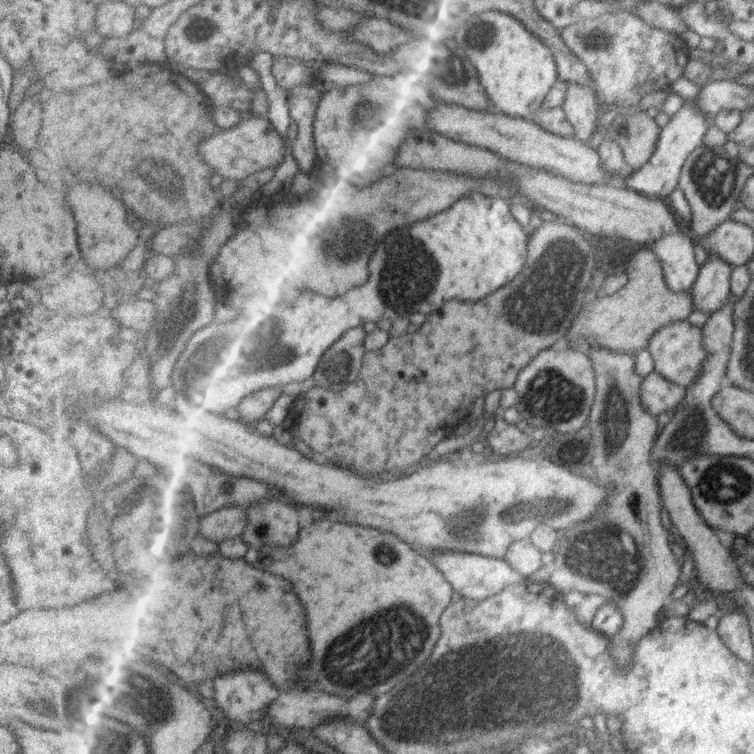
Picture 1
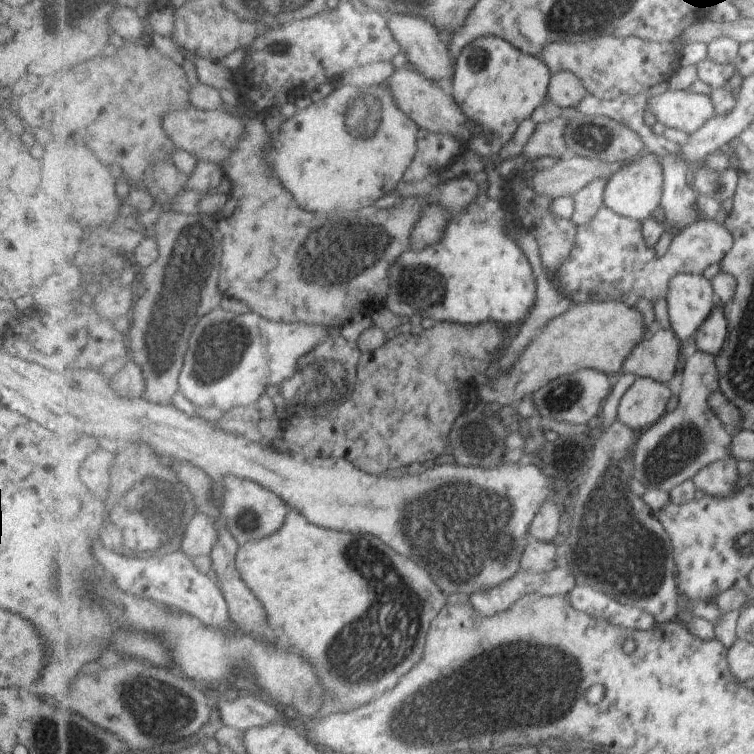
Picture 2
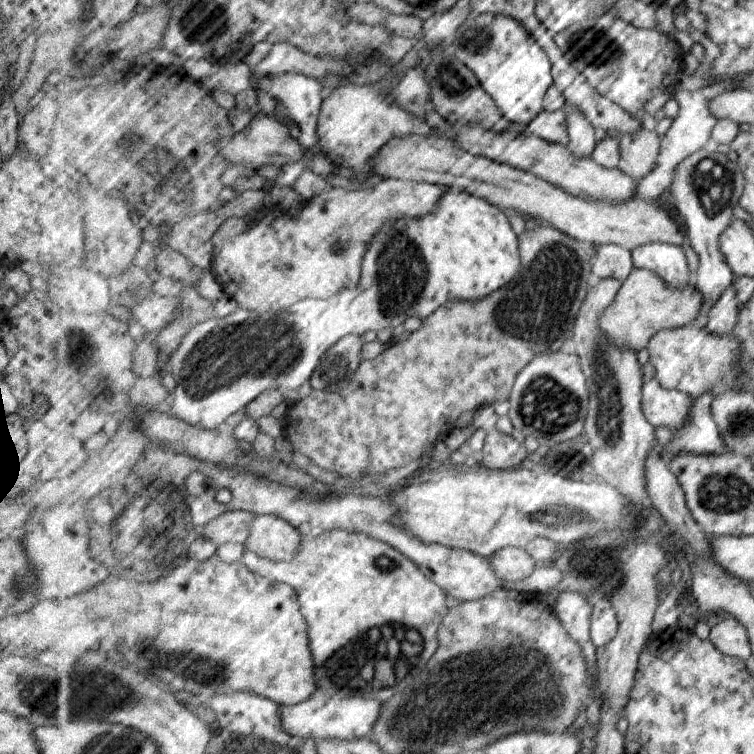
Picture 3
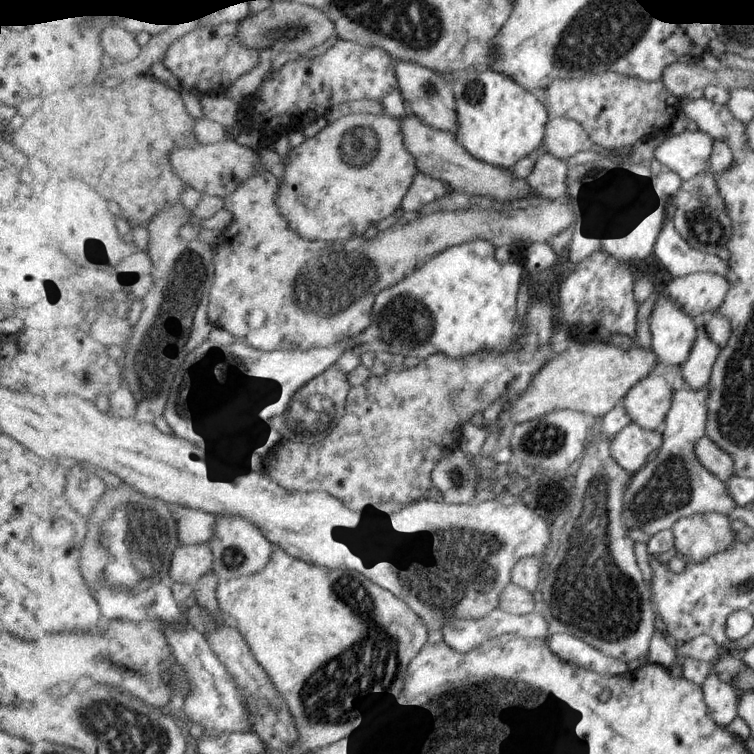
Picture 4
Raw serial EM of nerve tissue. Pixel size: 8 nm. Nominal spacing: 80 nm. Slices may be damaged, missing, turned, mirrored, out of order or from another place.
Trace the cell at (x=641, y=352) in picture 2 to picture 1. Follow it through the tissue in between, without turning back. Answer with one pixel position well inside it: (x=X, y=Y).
(x=678, y=351)

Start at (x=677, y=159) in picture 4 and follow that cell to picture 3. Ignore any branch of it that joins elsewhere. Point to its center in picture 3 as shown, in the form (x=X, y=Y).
(x=744, y=107)

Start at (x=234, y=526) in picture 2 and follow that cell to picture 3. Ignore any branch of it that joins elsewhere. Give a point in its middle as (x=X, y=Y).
(x=271, y=536)

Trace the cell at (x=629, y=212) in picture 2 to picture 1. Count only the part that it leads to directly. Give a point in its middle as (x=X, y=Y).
(x=686, y=131)

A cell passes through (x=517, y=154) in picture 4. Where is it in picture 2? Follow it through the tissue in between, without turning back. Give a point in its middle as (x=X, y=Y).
(x=497, y=85)

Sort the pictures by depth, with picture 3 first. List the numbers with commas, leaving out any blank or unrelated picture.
3, 1, 4, 2

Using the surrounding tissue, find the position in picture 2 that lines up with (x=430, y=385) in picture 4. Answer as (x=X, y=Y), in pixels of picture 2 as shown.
(x=443, y=348)

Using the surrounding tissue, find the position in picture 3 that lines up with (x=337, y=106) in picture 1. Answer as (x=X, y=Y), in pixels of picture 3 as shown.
(x=340, y=99)

